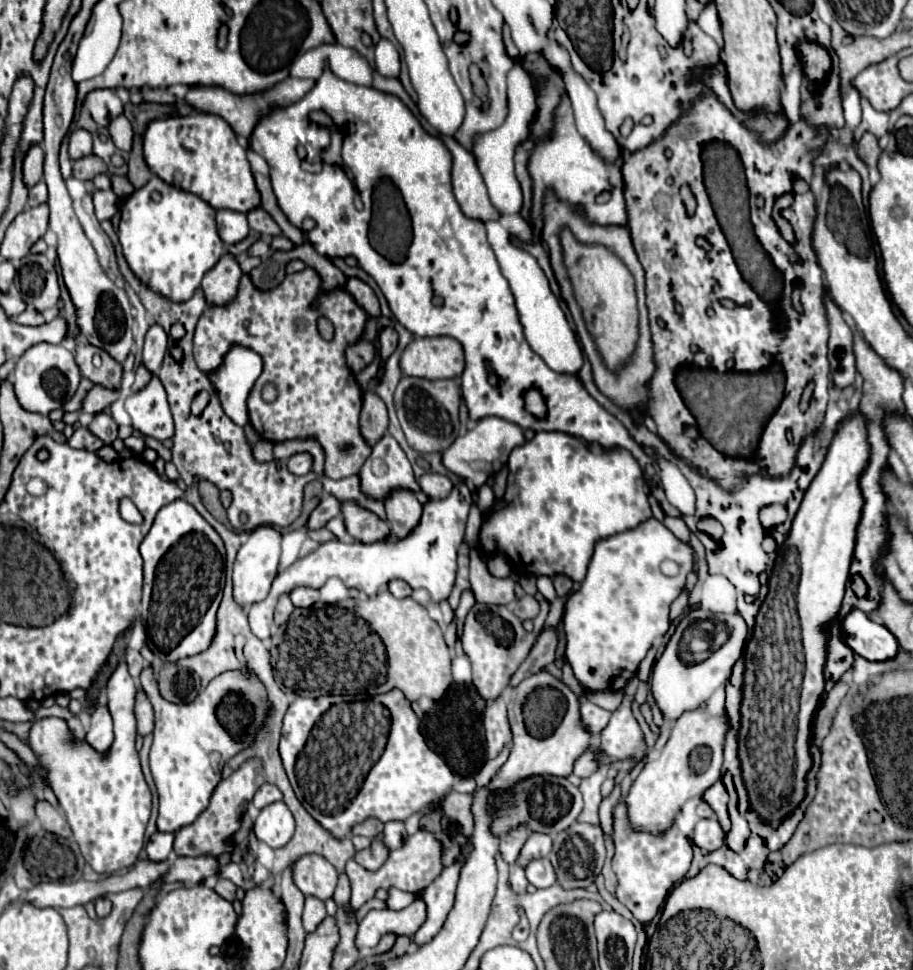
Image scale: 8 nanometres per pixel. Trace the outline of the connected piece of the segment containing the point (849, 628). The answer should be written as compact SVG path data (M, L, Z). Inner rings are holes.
M851 609L851 613L843 617L841 627L845 645L849 645L857 655L869 661L885 661L897 655L897 639L889 633L887 627L875 623L861 609Z

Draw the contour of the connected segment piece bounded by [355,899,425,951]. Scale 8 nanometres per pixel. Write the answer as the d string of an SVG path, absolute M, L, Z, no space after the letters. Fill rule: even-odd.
M415 899L409 907L401 911L371 909L357 927L355 947L359 951L363 951L365 947L371 949L379 943L379 939L385 933L413 937L413 933L423 925L423 921L425 921L425 903L421 899Z

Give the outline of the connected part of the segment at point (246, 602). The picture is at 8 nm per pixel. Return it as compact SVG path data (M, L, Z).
M257 527L255 531L251 531L249 539L241 545L233 565L233 597L243 609L267 597L271 583L277 575L279 555L281 555L281 535L271 527Z

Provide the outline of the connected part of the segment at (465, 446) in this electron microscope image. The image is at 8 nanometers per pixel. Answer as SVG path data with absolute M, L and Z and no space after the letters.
M485 417L477 421L477 427L467 431L465 435L459 435L455 443L443 453L443 463L445 467L463 477L465 481L473 483L475 487L481 487L493 473L501 469L503 463L507 463L509 453L525 443L523 429L511 421L505 421L501 417Z

